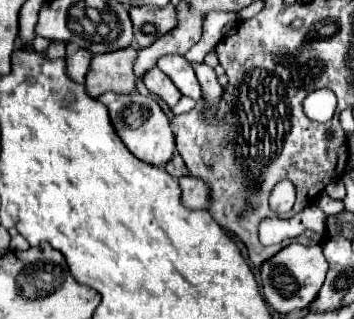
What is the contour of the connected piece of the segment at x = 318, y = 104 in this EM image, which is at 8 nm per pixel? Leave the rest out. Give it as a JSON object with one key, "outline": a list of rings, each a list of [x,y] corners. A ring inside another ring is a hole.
{"outline":[[[317,89],[317,91],[309,93],[303,101],[305,115],[317,123],[331,121],[335,107],[337,107],[337,99],[331,89]]]}

